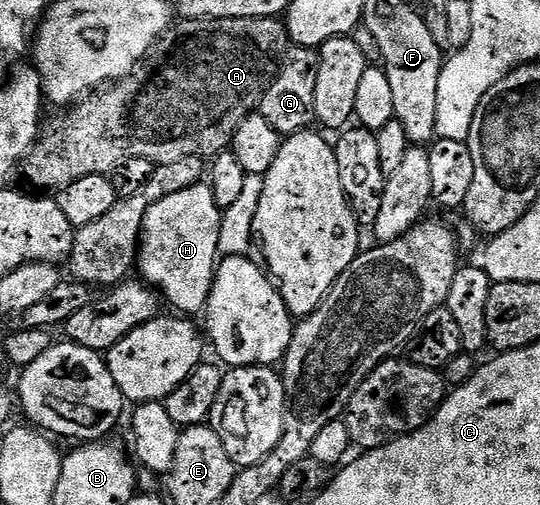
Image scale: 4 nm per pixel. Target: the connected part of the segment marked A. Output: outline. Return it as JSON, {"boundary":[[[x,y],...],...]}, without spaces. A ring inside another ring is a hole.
{"boundary":[[[254,16],[253,18],[213,18],[212,20],[192,20],[183,18],[174,25],[175,32],[175,64],[171,61],[171,56],[167,52],[155,50],[150,53],[145,67],[151,73],[147,76],[147,81],[143,84],[142,71],[136,70],[130,76],[125,76],[121,80],[116,80],[110,86],[100,87],[92,91],[86,98],[80,99],[74,106],[68,107],[64,116],[55,116],[51,121],[42,125],[39,139],[31,147],[31,153],[21,165],[21,176],[32,184],[32,189],[47,190],[52,188],[58,190],[77,182],[77,178],[85,178],[89,174],[108,175],[115,171],[115,167],[125,158],[149,158],[156,166],[177,162],[181,158],[190,156],[202,156],[204,158],[214,158],[221,152],[228,151],[231,147],[231,139],[237,134],[237,126],[245,122],[247,116],[252,115],[258,109],[259,103],[263,100],[263,95],[267,87],[275,80],[275,75],[279,73],[279,65],[283,63],[283,57],[287,54],[289,47],[289,37],[287,35],[287,25],[282,19],[274,16]]]}

